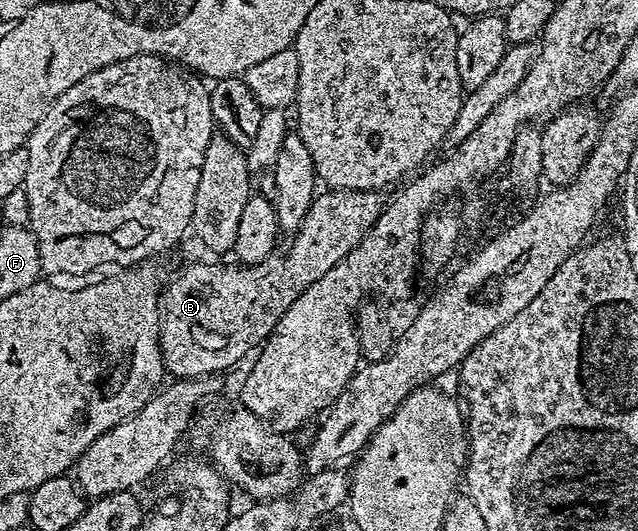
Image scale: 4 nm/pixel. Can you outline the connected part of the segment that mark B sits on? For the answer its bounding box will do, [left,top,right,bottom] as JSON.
[160,189,386,378]

